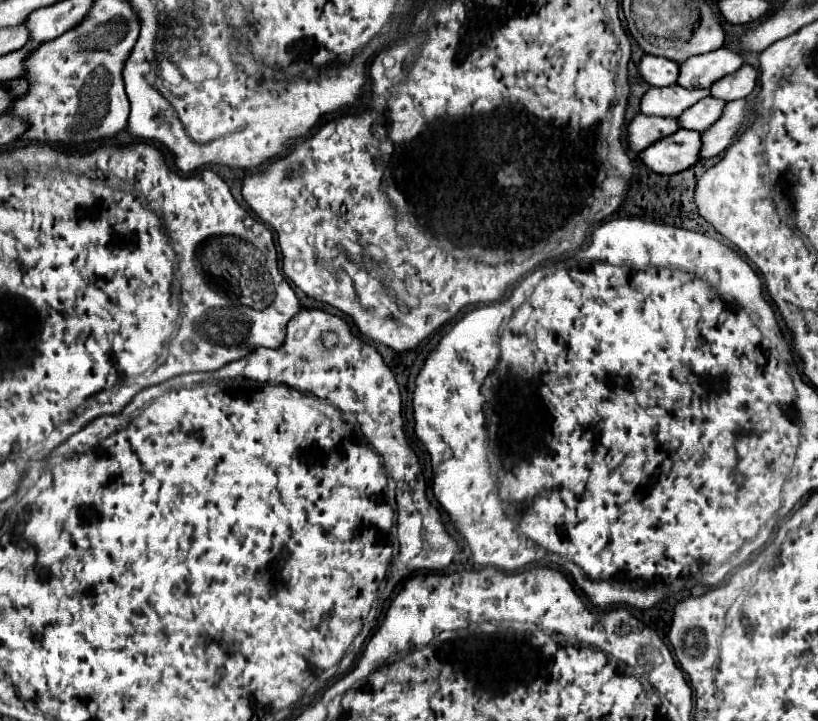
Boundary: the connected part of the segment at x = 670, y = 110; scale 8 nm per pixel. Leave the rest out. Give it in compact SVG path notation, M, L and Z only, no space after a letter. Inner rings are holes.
M680 85L652 87L640 103L640 113L660 117L680 117L690 105L708 97L710 89L682 89Z

